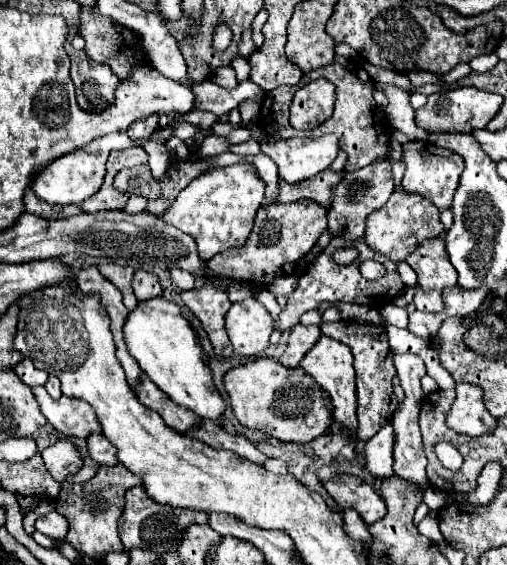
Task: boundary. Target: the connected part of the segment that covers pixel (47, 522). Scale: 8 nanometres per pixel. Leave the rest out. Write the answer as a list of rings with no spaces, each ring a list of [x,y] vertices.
[[[52,510],[46,516],[40,516],[36,520],[36,530],[42,532],[42,534],[46,534],[46,536],[64,540],[66,534],[68,534],[68,522],[66,522],[66,518],[62,514],[58,514],[56,510]]]

